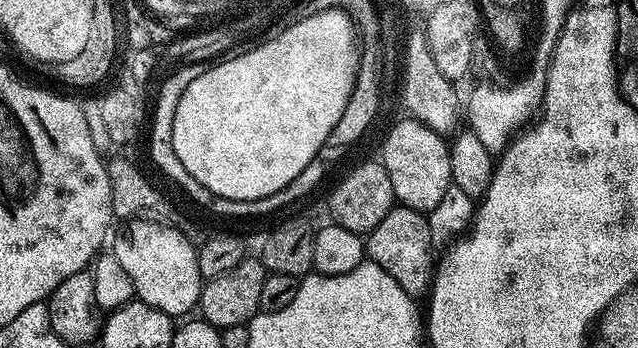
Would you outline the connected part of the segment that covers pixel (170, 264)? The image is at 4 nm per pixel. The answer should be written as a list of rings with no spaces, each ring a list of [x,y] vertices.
[[[134,219],[127,225],[130,226],[115,239],[112,252],[132,278],[137,300],[164,311],[171,319],[178,319],[181,313],[188,312],[190,308],[193,310],[204,284],[195,242],[190,242],[185,232],[159,222]]]

